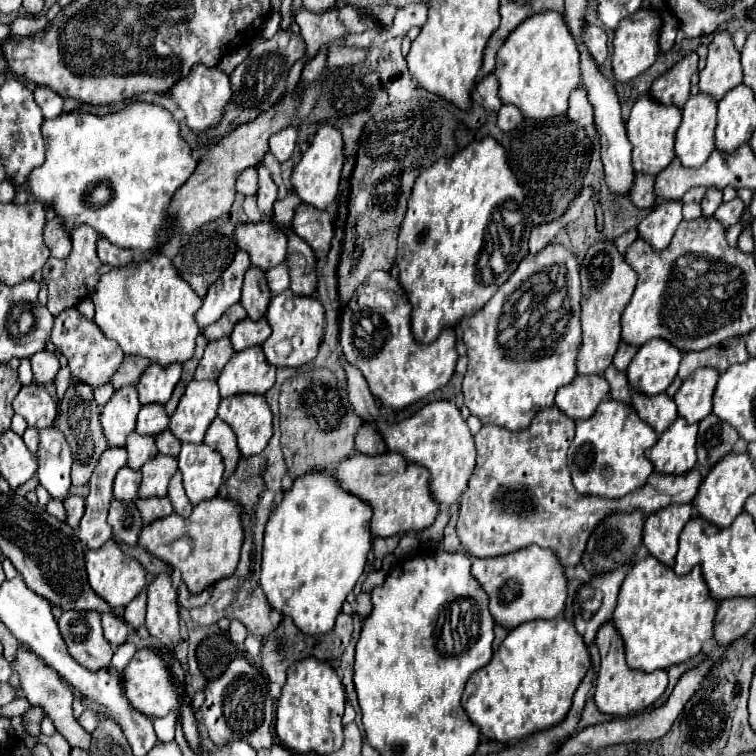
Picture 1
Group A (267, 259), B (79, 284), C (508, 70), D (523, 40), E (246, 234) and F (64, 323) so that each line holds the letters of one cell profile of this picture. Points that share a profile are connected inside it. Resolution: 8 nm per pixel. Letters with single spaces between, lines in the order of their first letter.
A E
B
C D
F

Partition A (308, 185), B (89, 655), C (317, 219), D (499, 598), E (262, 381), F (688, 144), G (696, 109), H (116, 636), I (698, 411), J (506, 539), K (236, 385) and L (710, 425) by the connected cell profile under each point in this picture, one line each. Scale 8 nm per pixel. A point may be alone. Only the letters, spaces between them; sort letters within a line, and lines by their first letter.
A
B
C
D
E K
F G
H
I
J
L

